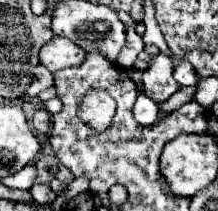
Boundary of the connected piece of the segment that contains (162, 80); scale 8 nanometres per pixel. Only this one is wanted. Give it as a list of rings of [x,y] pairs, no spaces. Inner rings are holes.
[[[165,52],[153,56],[149,66],[143,70],[143,86],[145,94],[155,100],[167,100],[173,92],[179,90],[179,84],[173,78],[173,58]]]

